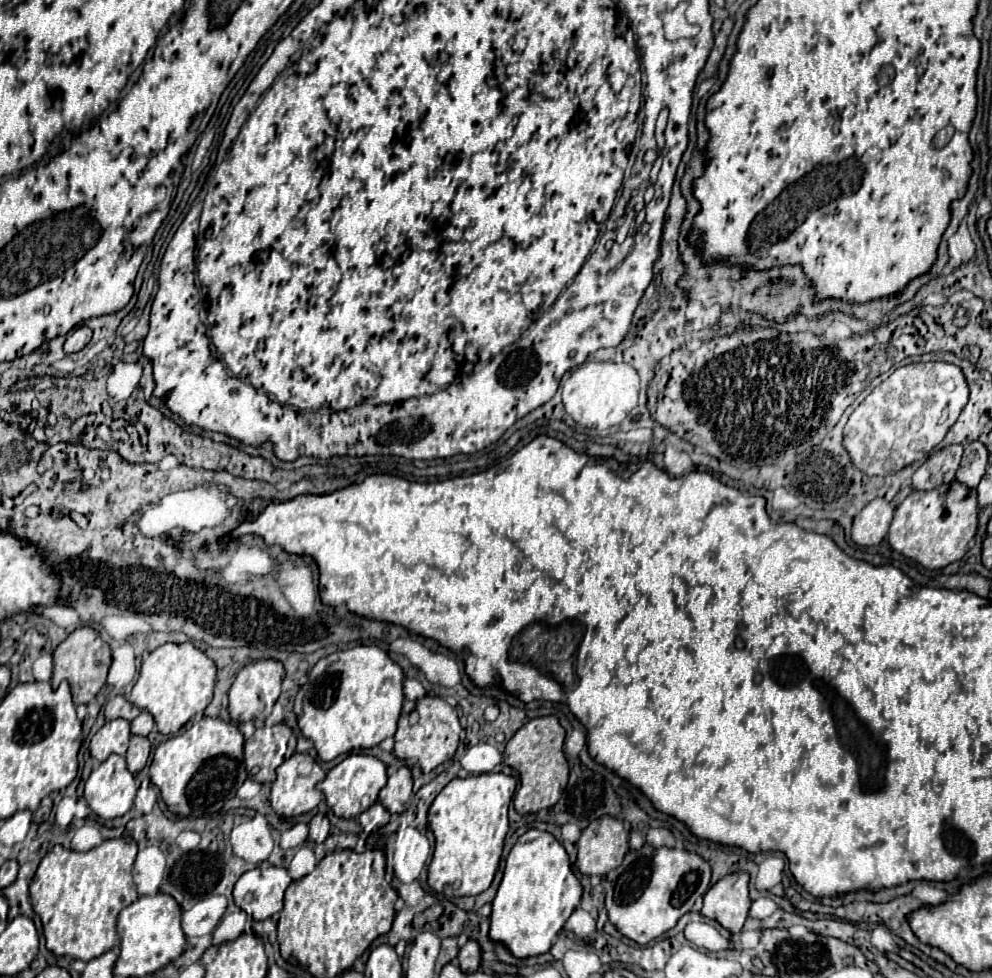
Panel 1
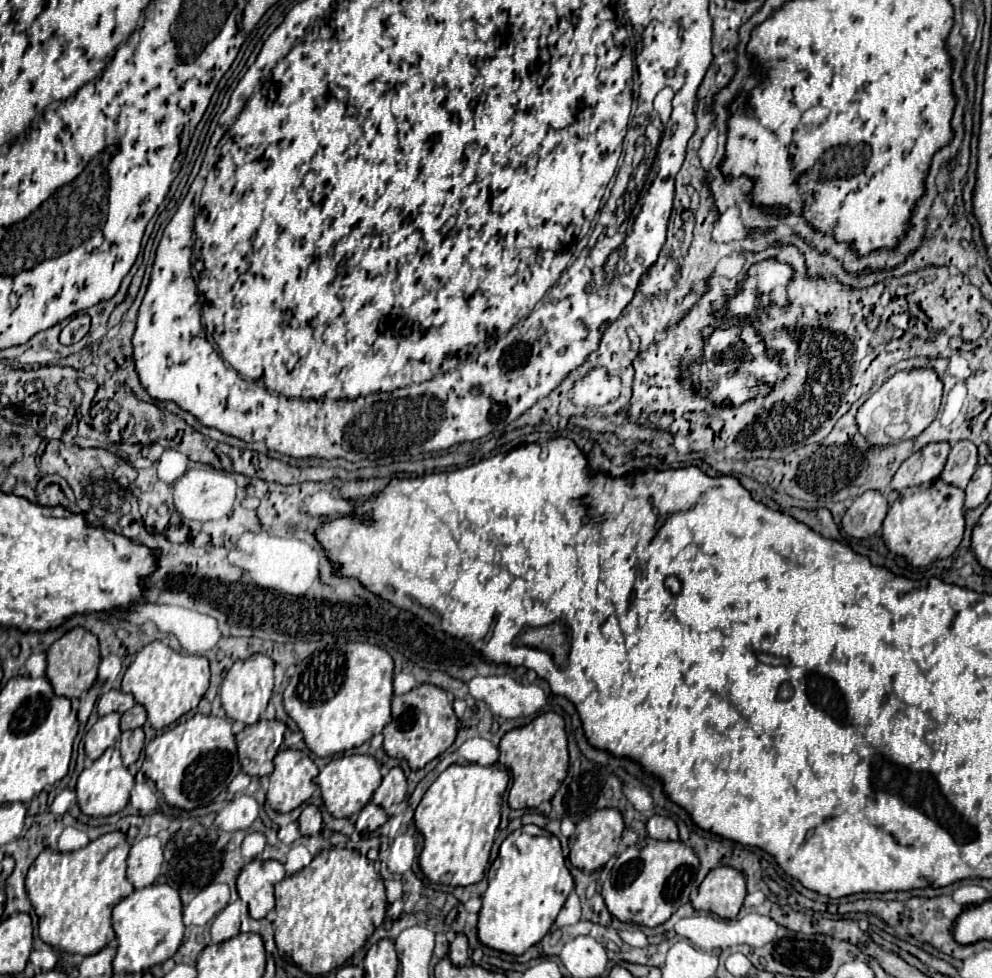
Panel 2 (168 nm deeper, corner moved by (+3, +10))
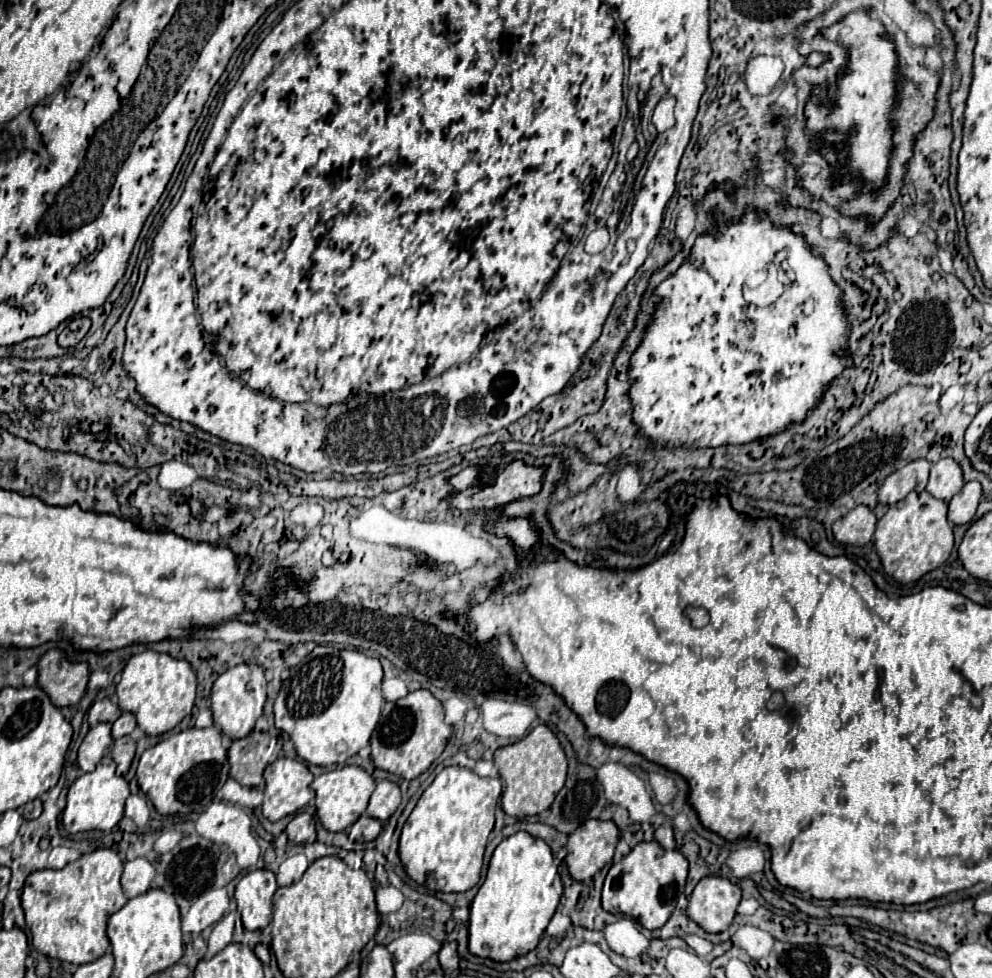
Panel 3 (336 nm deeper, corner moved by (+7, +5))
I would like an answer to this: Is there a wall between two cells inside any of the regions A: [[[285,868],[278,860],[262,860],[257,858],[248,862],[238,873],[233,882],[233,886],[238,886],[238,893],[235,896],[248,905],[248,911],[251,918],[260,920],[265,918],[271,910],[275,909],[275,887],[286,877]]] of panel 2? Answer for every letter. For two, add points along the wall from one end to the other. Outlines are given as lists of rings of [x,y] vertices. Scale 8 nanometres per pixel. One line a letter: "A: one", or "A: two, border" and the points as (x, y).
A: one

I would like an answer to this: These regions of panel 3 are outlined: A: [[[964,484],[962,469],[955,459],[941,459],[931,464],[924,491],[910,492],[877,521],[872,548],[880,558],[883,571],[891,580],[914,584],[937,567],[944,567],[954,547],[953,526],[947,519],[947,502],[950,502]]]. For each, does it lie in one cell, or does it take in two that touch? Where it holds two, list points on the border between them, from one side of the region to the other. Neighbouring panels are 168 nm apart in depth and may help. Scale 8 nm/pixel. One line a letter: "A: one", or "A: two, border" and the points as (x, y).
A: two, border (924, 490), (935, 496), (946, 502)

